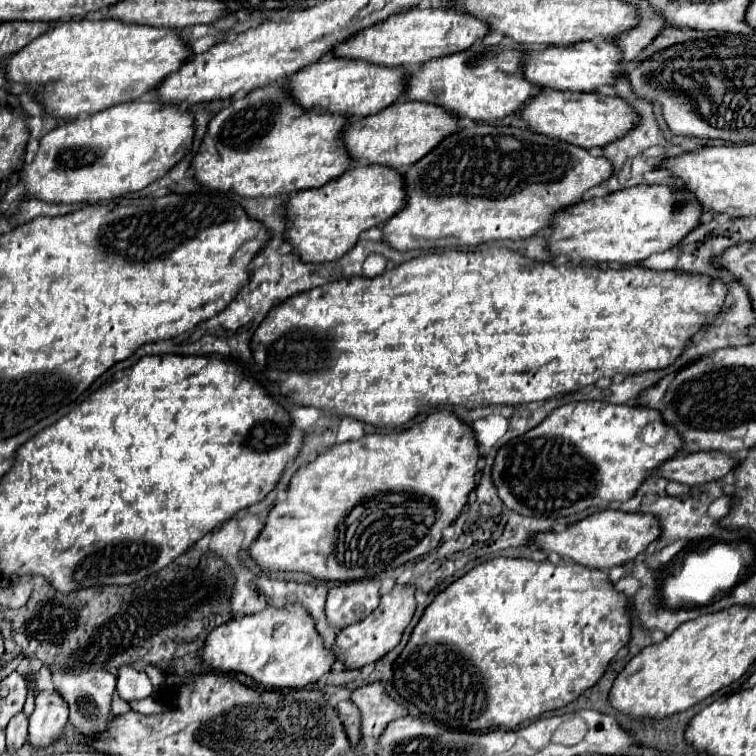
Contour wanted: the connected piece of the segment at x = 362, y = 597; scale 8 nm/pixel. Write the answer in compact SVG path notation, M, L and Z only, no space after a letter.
M359 579L331 587L327 595L327 621L337 629L365 619L379 605L381 582Z

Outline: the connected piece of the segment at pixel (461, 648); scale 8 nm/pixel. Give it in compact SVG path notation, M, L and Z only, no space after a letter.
M497 557L493 561L487 561L487 563L481 563L481 565L473 567L469 573L465 573L461 579L457 579L445 591L441 591L435 597L435 601L425 609L421 621L417 623L417 627L415 627L415 631L413 631L409 643L407 643L407 647L403 649L403 653L399 655L399 659L393 665L393 669L395 669L395 689L399 691L399 695L407 703L419 707L419 711L423 715L431 717L433 721L437 721L439 725L445 725L449 729L459 729L459 731L485 731L485 729L491 729L491 727L515 729L523 721L535 719L535 717L539 717L547 711L555 711L555 709L561 709L561 707L569 705L583 691L587 691L589 687L599 683L599 679L603 677L603 673L609 667L611 659L629 643L631 619L629 619L627 605L629 605L627 597L623 593L615 591L613 583L609 581L607 571L581 567L581 565L569 563L569 561L561 561L561 563L555 565L551 561L535 563L531 559Z

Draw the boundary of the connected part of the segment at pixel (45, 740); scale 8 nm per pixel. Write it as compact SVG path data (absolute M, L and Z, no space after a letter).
M39 691L35 699L35 711L29 717L29 743L35 749L41 749L59 739L67 723L67 715L67 703L57 691Z

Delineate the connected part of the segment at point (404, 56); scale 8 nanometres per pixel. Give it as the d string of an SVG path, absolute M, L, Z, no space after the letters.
M411 9L395 17L389 17L387 21L373 25L371 29L365 29L363 33L357 33L355 37L347 39L335 49L335 55L343 59L363 59L387 67L405 65L419 69L419 65L425 65L431 59L439 59L469 49L475 41L487 35L489 25L473 15L453 9Z

